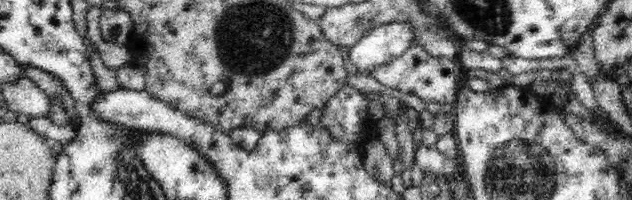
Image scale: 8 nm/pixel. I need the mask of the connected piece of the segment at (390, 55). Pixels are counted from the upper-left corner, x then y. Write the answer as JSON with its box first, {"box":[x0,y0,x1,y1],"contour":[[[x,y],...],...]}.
{"box":[348,22,415,75],"contour":[[[393,22],[370,29],[348,55],[358,69],[357,75],[369,75],[378,65],[386,64],[407,51],[415,39],[411,25]]]}

